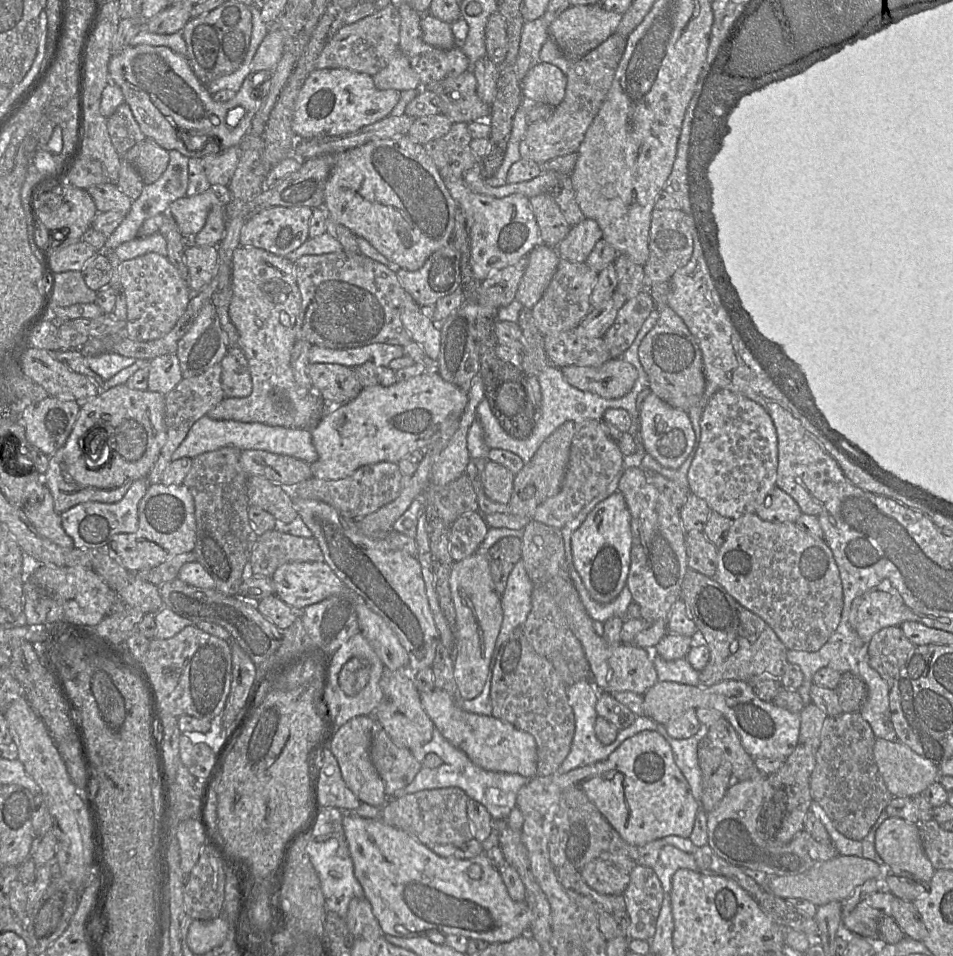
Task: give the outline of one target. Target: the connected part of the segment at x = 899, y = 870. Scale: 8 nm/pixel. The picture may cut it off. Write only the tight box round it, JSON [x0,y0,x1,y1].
[875,817,935,883]

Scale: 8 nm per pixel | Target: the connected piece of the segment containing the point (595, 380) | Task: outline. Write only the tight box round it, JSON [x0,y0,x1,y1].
[560,358,638,399]

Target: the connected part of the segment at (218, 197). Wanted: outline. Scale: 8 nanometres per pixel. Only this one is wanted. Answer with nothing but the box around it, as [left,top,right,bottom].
[168,188,230,239]

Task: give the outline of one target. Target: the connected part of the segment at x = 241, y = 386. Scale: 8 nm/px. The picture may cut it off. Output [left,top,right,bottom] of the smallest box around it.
[221,349,252,398]

